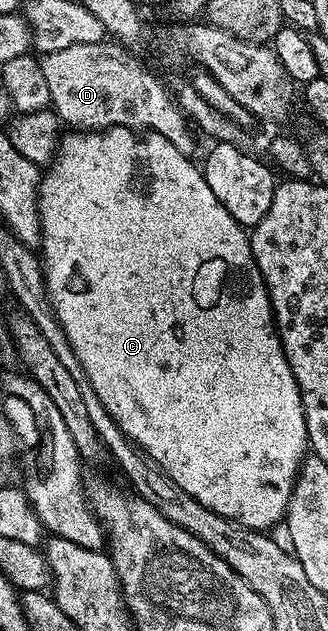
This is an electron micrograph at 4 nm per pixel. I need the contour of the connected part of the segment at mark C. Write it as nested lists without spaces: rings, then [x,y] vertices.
[[[123,127],[103,129],[100,131],[66,132],[64,136],[62,136],[60,145],[57,147],[57,155],[54,157],[52,165],[48,166],[47,172],[41,178],[41,190],[37,192],[37,206],[39,207],[39,219],[41,220],[39,256],[45,272],[45,290],[49,296],[53,314],[59,319],[59,323],[63,327],[63,331],[75,351],[75,355],[79,355],[79,363],[83,363],[86,382],[91,387],[95,387],[95,395],[99,395],[103,407],[107,407],[111,419],[115,419],[115,423],[119,423],[122,431],[128,435],[139,448],[147,451],[147,455],[151,455],[151,459],[155,459],[155,463],[159,463],[159,467],[163,467],[166,475],[171,479],[175,479],[175,483],[179,483],[179,487],[183,487],[183,491],[187,491],[187,495],[191,495],[191,499],[199,499],[199,503],[203,503],[203,507],[215,511],[215,515],[225,517],[227,520],[233,521],[245,529],[269,531],[272,525],[280,526],[282,522],[284,522],[286,513],[289,512],[289,500],[291,499],[293,484],[297,481],[301,472],[301,462],[305,460],[307,450],[310,448],[307,419],[303,411],[301,392],[297,386],[297,380],[291,371],[291,367],[287,363],[287,355],[281,346],[281,336],[277,333],[277,326],[273,319],[271,299],[265,286],[265,280],[259,271],[256,259],[253,258],[251,243],[249,242],[249,233],[247,232],[246,226],[240,225],[235,219],[231,219],[231,211],[227,211],[227,207],[223,207],[223,203],[219,203],[219,199],[215,199],[215,191],[211,191],[211,187],[207,187],[205,174],[199,168],[198,162],[196,165],[196,163],[192,161],[193,159],[190,154],[179,151],[167,139],[163,139],[163,135],[159,135],[158,133],[146,132],[144,135],[138,135],[134,130],[124,129]]]

